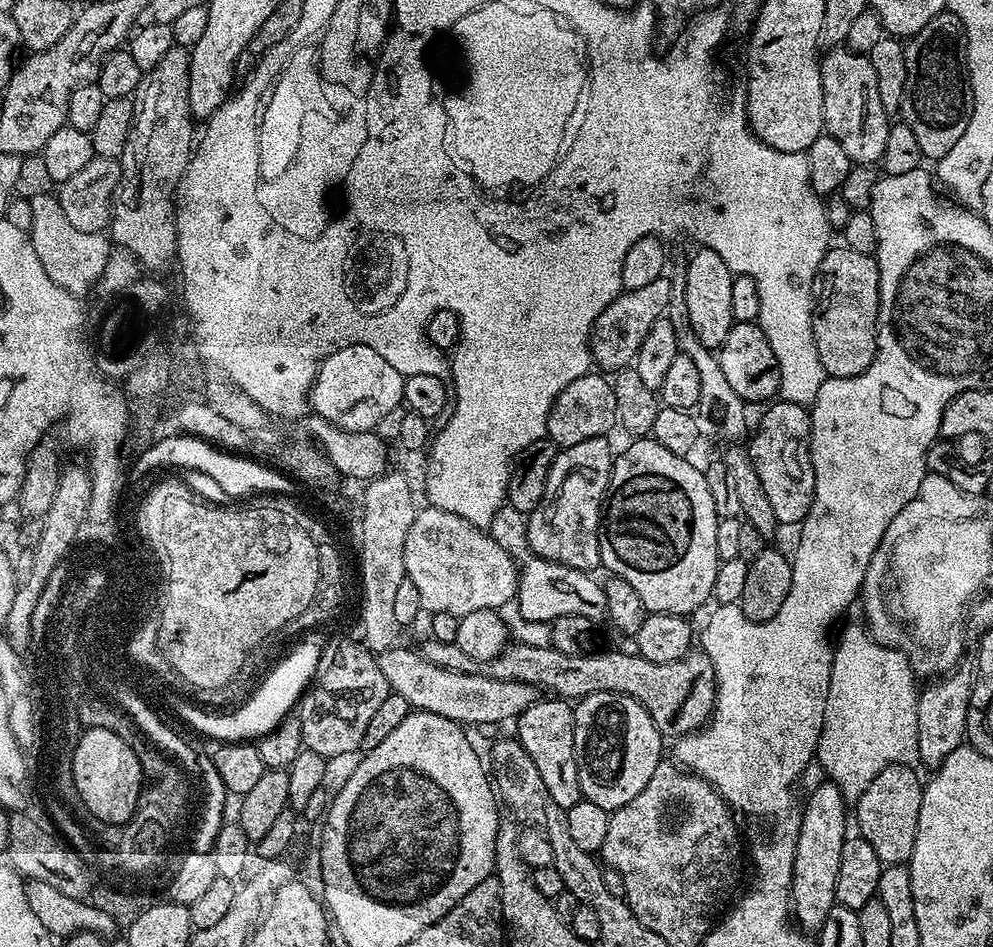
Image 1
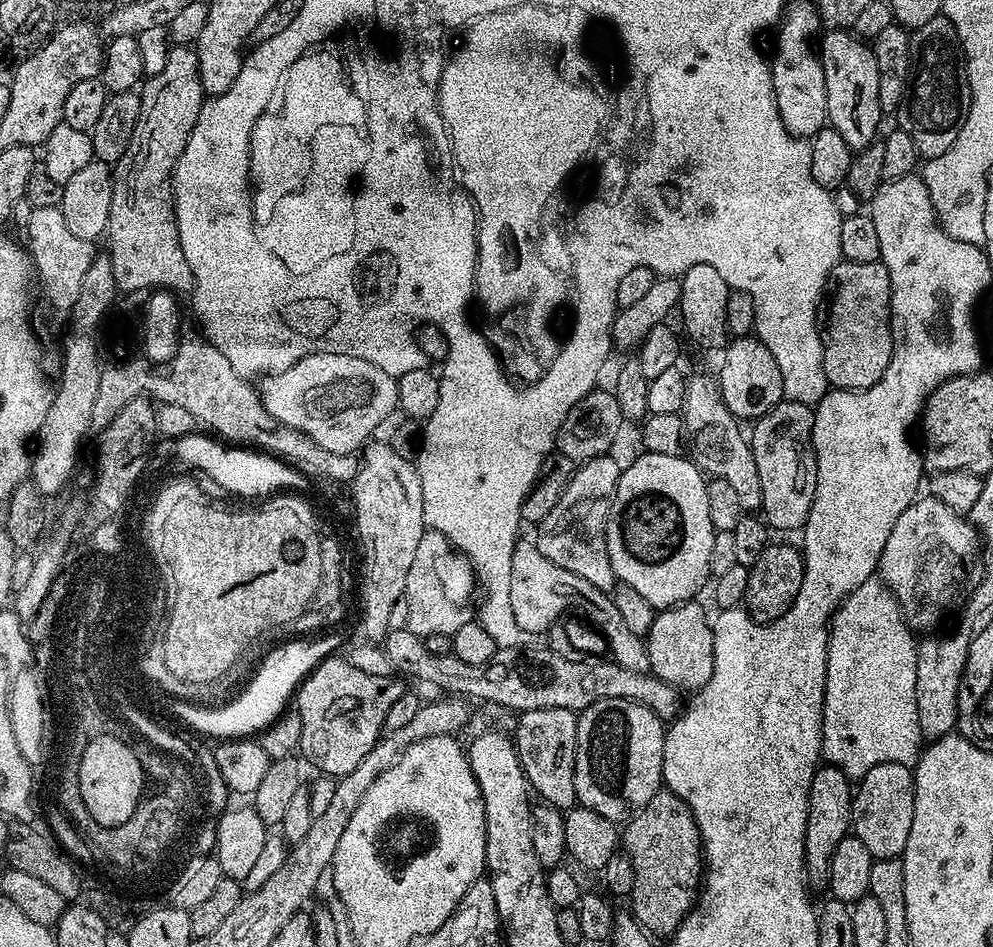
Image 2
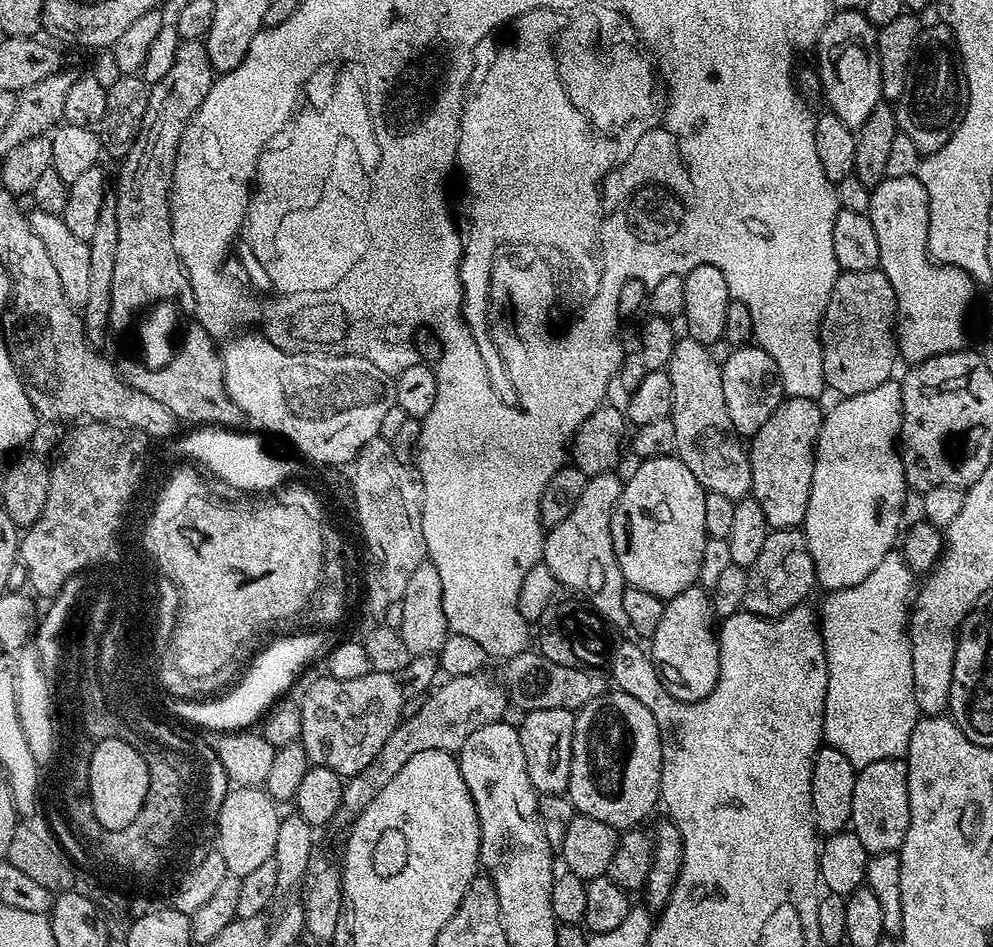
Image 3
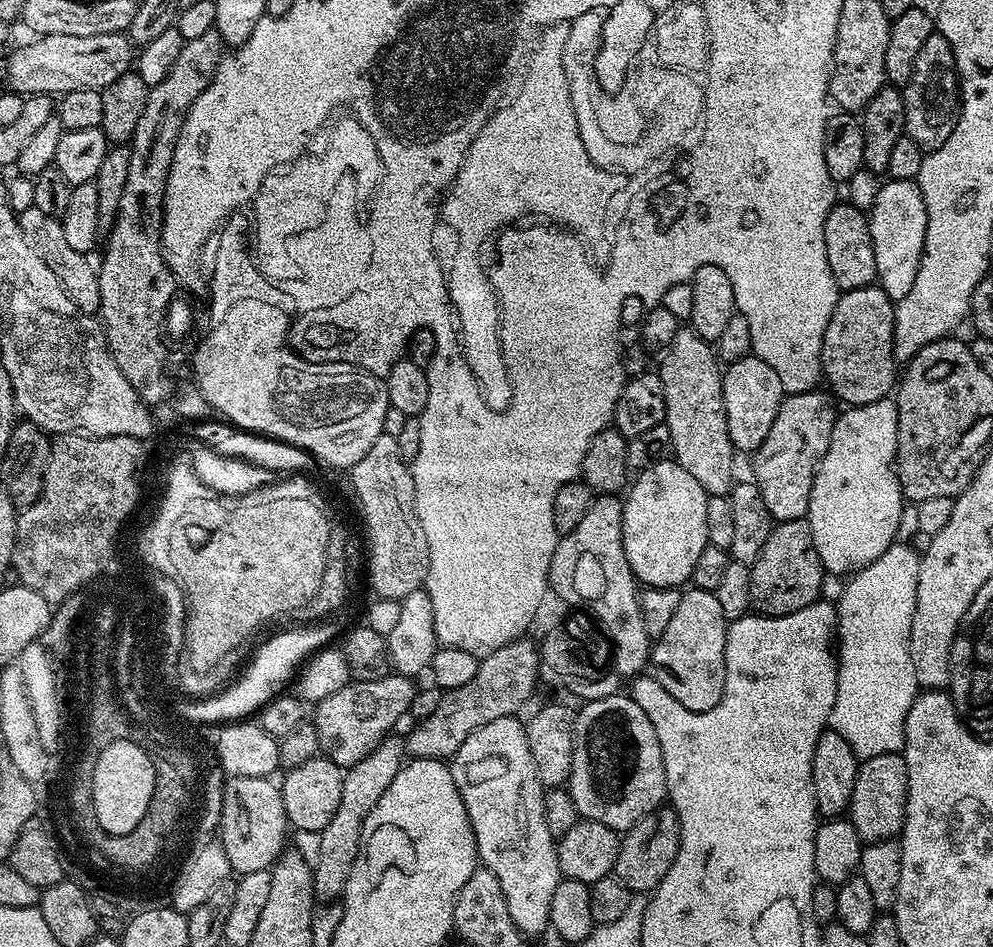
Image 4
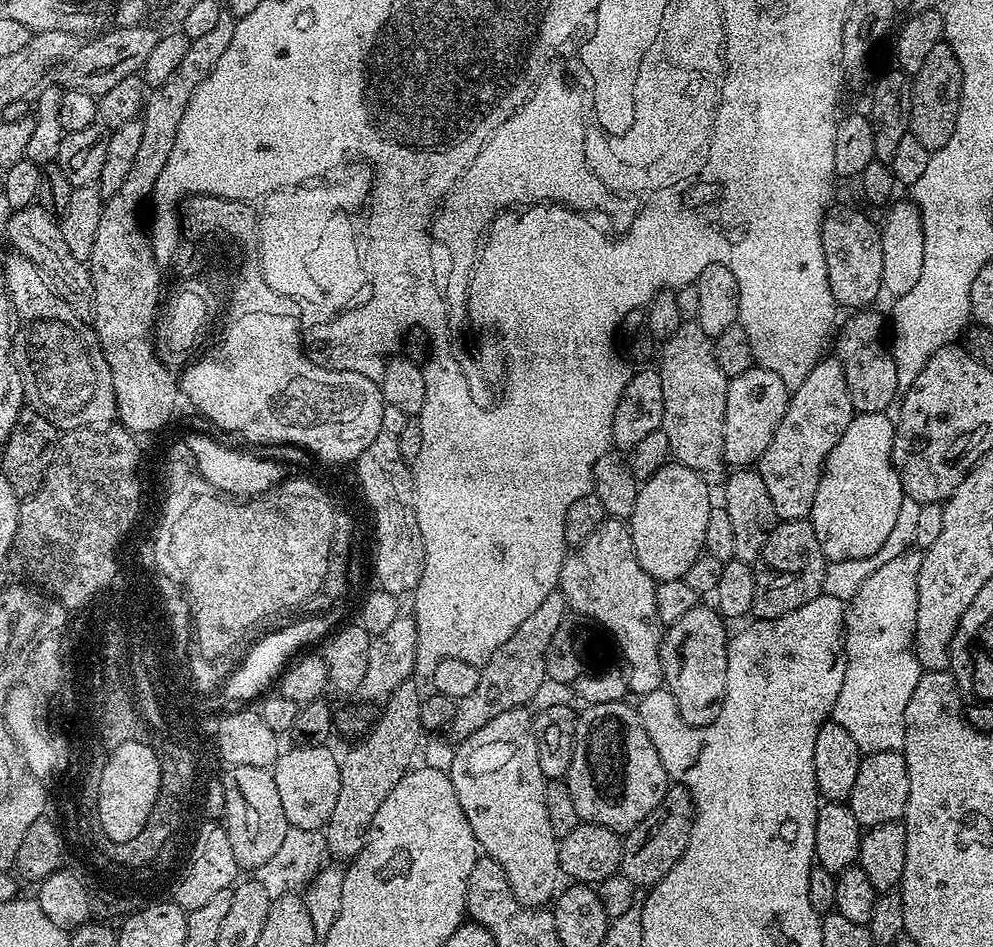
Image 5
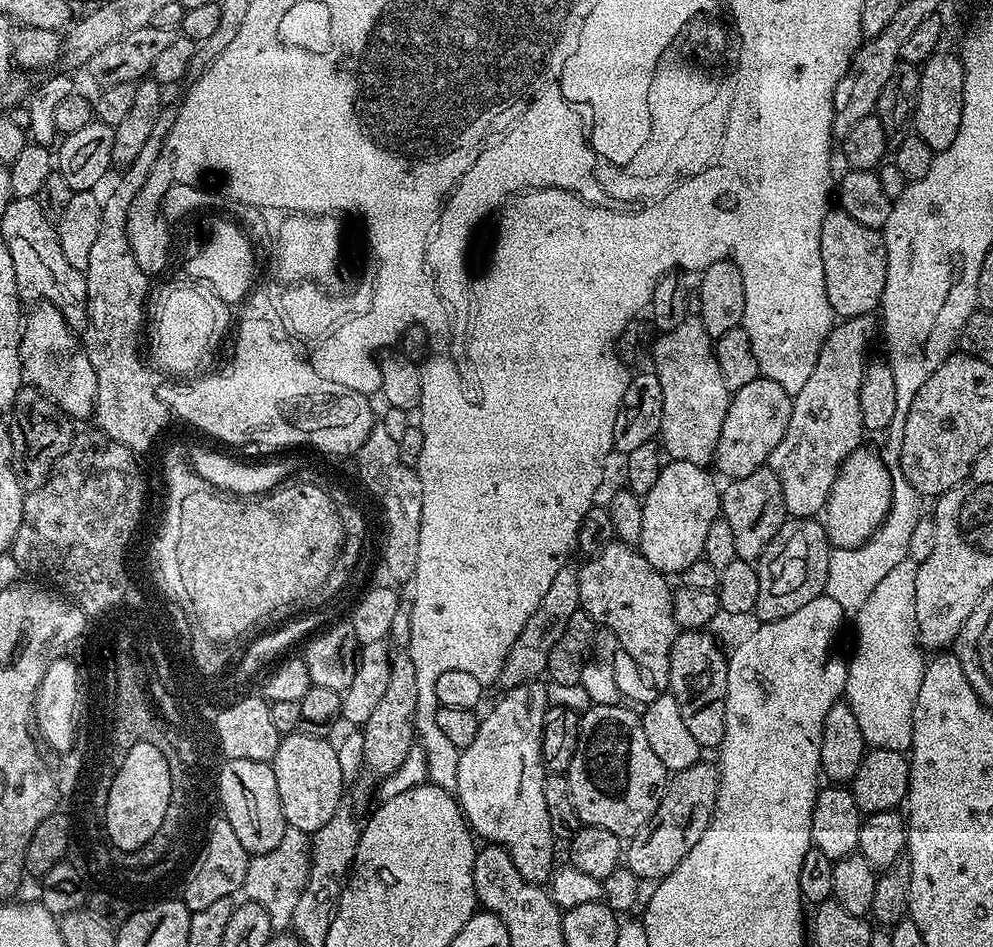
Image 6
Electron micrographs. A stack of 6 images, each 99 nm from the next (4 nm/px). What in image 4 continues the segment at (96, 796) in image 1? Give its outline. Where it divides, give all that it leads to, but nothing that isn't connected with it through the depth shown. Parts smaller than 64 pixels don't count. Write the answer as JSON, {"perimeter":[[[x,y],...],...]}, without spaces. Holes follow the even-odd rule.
{"perimeter":[[[120,741],[112,744],[104,756],[100,756],[100,768],[96,768],[95,794],[98,796],[100,824],[110,826],[135,825],[145,817],[155,788],[153,760],[147,757],[146,750],[133,741]]]}

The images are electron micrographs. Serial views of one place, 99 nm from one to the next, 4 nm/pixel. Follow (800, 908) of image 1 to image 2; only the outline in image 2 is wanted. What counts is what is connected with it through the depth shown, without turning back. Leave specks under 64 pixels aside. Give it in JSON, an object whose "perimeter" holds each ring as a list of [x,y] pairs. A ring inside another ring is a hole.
{"perimeter":[[[825,763],[817,767],[812,779],[812,789],[808,799],[808,821],[806,822],[806,854],[804,861],[808,875],[813,881],[827,881],[830,870],[830,858],[834,858],[834,849],[844,836],[849,835],[852,826],[853,781],[842,770]]]}

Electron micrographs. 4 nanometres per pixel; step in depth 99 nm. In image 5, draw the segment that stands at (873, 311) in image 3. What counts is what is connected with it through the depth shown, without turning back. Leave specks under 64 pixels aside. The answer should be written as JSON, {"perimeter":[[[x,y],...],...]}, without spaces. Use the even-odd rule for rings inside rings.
{"perimeter":[[[856,310],[851,313],[852,316],[849,318],[848,321],[844,324],[844,329],[837,331],[834,336],[834,344],[836,340],[836,352],[834,352],[834,359],[840,363],[842,366],[842,374],[846,376],[846,390],[850,390],[850,402],[852,403],[853,409],[857,413],[862,412],[882,412],[887,413],[889,411],[888,407],[895,405],[898,400],[898,393],[901,391],[900,387],[898,386],[898,370],[894,366],[894,362],[892,361],[892,353],[890,351],[889,345],[886,343],[886,320],[879,316],[878,313],[872,312],[876,310]]]}

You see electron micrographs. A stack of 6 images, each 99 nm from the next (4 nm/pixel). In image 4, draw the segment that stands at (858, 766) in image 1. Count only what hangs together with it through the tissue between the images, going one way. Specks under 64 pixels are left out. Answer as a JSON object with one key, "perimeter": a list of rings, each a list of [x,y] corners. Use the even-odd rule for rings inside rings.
{"perimeter":[[[897,542],[890,545],[877,560],[870,562],[870,566],[855,573],[845,588],[845,581],[831,574],[825,575],[820,587],[820,595],[825,601],[836,600],[841,595],[840,605],[836,608],[836,628],[834,624],[834,636],[838,641],[838,694],[834,698],[830,728],[850,742],[850,750],[860,760],[900,752],[904,746],[906,714],[910,714],[910,706],[918,694],[914,658],[910,658],[910,630],[916,609],[920,558],[919,551],[915,552],[910,545]]]}

